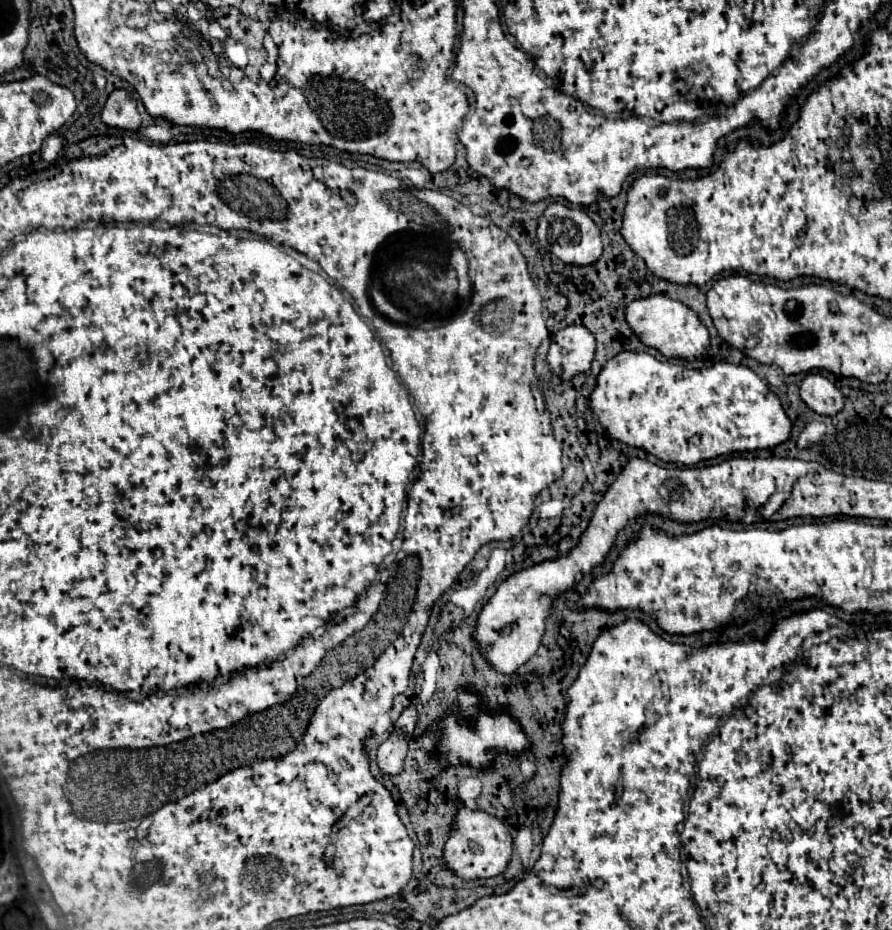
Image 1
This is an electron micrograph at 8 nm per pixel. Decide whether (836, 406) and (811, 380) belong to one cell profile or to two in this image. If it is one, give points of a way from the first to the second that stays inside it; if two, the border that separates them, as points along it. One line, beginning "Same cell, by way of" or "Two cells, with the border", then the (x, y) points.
Same cell, by way of (839, 398)

